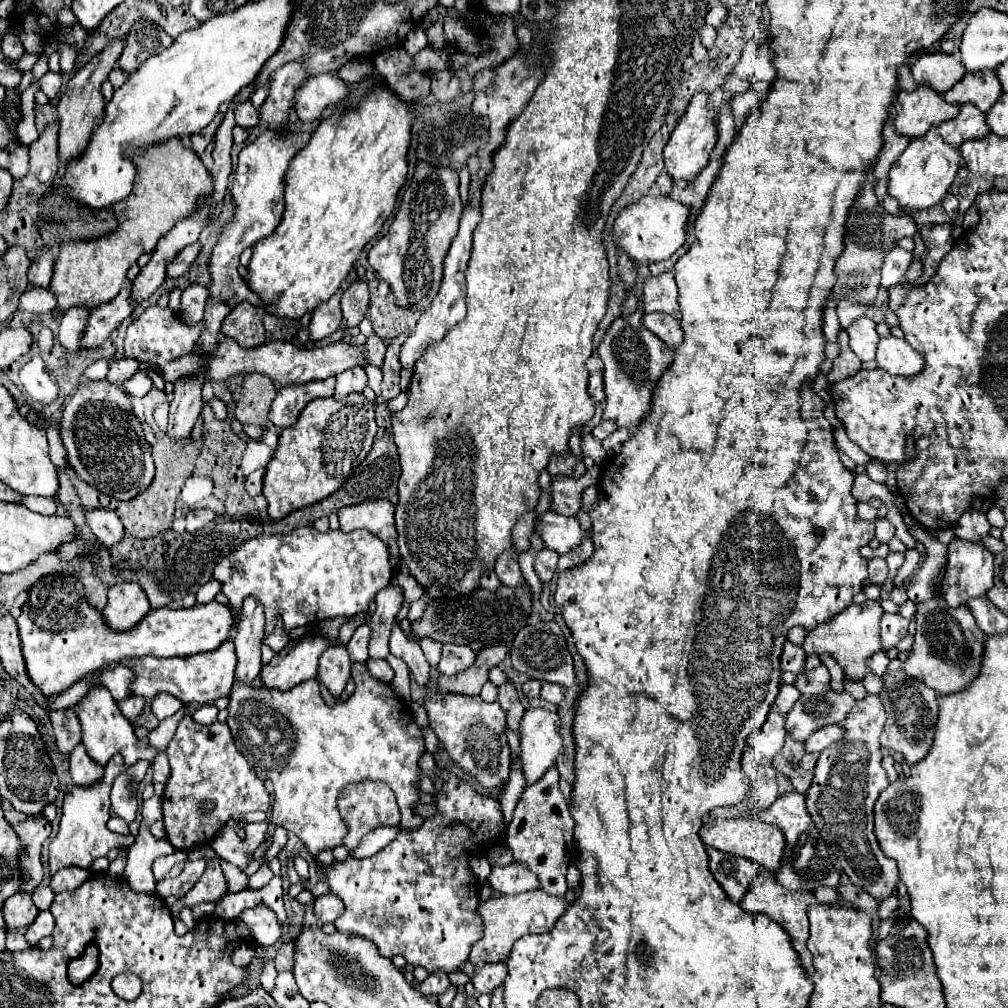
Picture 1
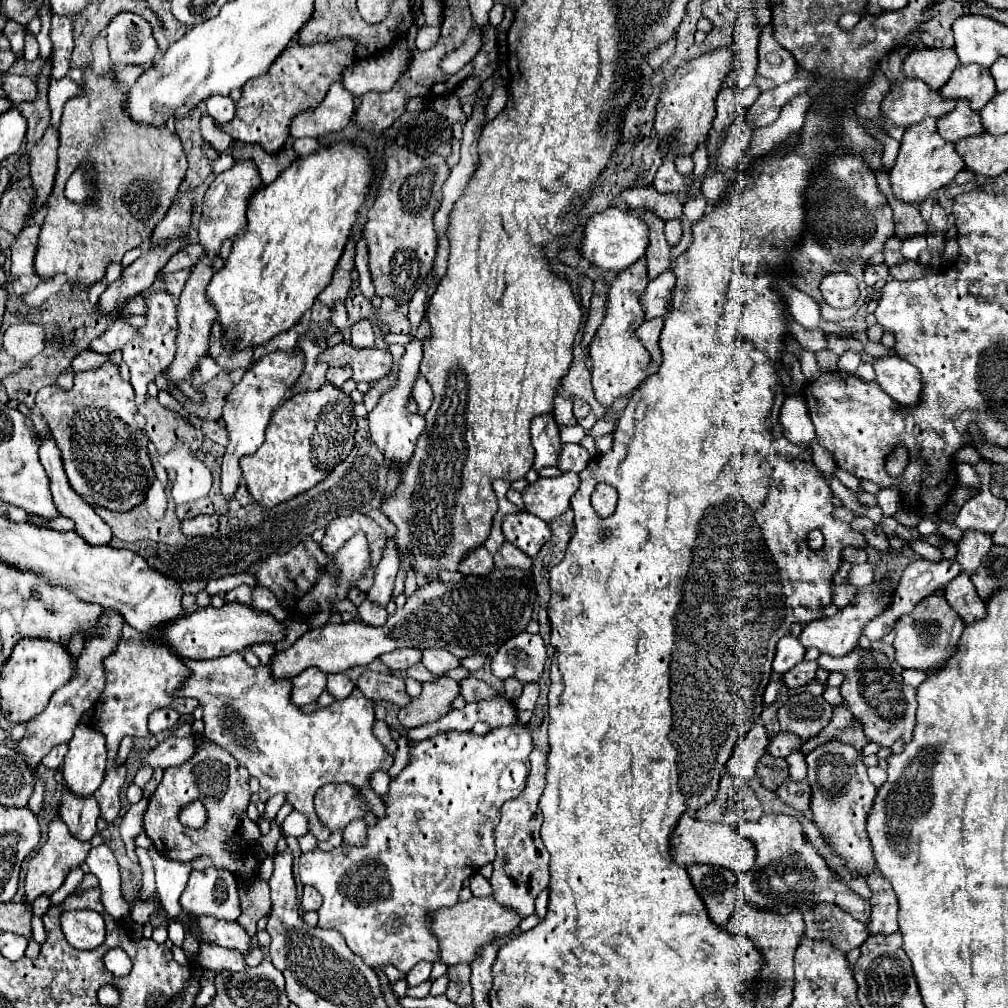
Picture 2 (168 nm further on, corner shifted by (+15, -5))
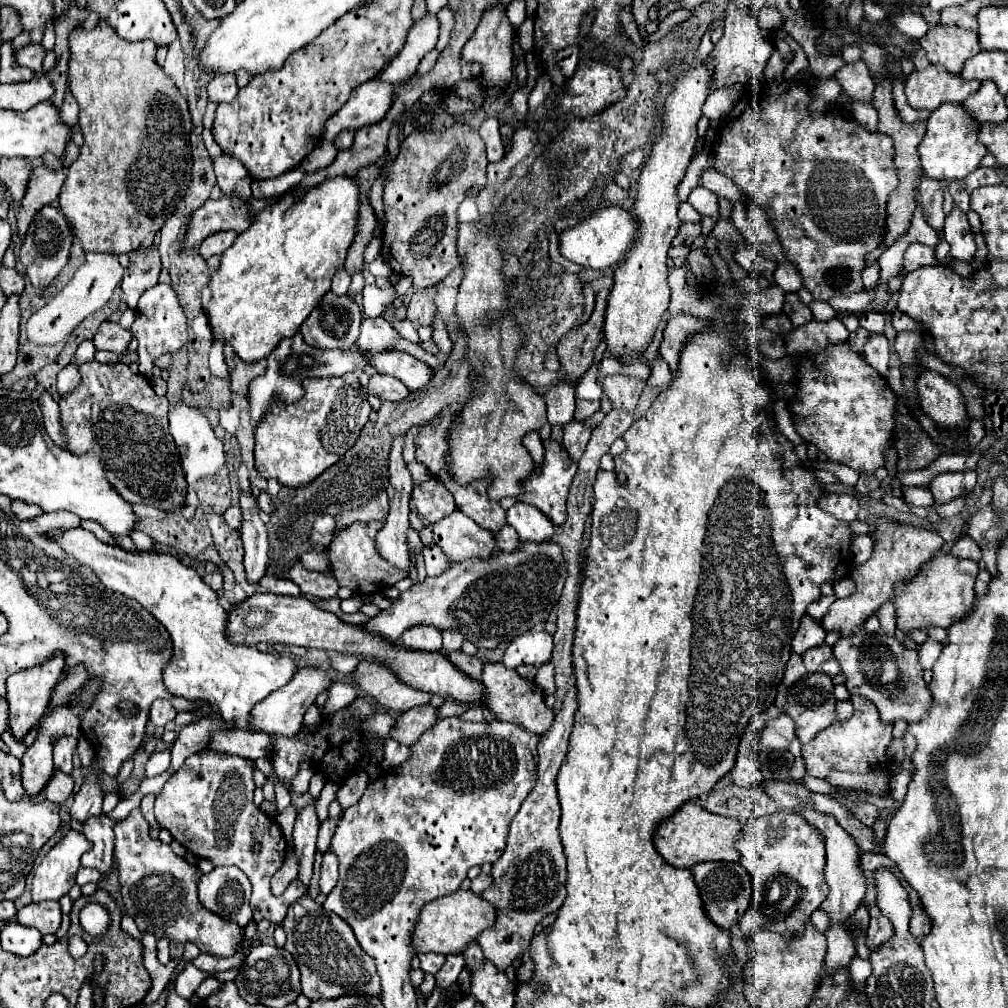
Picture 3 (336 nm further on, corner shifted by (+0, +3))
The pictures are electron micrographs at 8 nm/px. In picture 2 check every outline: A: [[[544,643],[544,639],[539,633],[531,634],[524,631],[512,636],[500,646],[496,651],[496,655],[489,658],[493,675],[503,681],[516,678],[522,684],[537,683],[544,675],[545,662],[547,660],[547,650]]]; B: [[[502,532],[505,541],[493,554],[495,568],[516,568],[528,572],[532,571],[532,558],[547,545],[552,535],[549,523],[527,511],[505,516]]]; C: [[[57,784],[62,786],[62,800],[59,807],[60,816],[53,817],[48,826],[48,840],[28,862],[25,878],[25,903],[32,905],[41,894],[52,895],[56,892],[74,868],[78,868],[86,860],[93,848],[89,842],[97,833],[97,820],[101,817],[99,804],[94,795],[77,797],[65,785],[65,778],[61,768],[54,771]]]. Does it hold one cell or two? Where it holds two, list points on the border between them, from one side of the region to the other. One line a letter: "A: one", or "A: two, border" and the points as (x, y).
A: one
B: two, border (505, 541), (509, 541), (531, 558)
C: two, border (60, 815), (67, 828), (77, 838), (88, 841)

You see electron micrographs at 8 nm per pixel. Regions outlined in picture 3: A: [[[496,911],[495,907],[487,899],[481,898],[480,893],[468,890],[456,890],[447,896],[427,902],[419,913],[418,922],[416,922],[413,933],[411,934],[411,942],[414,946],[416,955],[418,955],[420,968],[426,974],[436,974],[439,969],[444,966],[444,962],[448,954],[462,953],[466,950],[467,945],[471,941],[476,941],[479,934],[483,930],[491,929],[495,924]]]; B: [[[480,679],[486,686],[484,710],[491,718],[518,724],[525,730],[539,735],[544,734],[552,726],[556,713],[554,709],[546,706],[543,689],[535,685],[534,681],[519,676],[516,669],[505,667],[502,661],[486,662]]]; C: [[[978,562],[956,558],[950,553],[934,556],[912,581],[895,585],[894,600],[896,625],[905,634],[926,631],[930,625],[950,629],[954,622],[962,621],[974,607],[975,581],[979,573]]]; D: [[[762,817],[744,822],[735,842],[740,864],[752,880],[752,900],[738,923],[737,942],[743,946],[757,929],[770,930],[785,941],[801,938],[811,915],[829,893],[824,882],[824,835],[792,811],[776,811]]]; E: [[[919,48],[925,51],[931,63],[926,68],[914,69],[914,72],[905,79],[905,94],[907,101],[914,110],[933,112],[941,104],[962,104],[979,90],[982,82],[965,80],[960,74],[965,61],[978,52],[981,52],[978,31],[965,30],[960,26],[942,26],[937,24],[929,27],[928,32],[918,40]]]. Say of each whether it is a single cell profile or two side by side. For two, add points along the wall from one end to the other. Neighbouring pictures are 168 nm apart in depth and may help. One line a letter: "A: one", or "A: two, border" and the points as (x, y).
A: two, border (417, 954), (434, 951), (441, 953), (445, 957)
B: one
C: one
D: one
E: two, border (931, 64), (939, 63), (948, 71), (959, 75)

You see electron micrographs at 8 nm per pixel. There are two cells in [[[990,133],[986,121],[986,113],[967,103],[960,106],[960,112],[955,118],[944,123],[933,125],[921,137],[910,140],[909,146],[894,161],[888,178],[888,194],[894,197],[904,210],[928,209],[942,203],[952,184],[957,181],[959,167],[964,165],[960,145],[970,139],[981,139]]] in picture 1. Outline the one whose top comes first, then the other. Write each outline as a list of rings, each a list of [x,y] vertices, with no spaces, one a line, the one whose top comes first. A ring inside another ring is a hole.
[[[973,103],[960,106],[958,115],[939,124],[938,129],[943,140],[954,147],[960,147],[970,139],[981,139],[990,133],[986,113],[981,112]]]
[[[933,125],[933,127],[930,127],[929,131],[921,135],[921,137],[911,139],[909,146],[906,147],[897,160],[894,161],[888,174],[888,194],[894,197],[899,206],[904,210],[928,209],[942,203],[943,198],[947,196],[947,192],[949,192],[952,184],[957,181],[957,172],[961,165],[964,165],[964,159],[960,147],[954,147],[946,143],[939,133],[938,126]]]

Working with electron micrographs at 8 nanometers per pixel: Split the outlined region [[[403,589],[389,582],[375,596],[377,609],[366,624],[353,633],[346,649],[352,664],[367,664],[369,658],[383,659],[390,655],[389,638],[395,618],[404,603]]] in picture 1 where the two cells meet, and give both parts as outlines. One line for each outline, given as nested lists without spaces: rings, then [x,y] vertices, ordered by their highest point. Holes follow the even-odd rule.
[[[389,582],[375,596],[377,609],[366,622],[370,628],[368,641],[369,658],[383,659],[390,655],[389,638],[395,618],[404,603],[403,589]]]
[[[366,624],[359,626],[353,633],[350,641],[347,643],[346,649],[348,657],[352,664],[367,664],[369,659],[368,641],[370,637],[370,628]]]

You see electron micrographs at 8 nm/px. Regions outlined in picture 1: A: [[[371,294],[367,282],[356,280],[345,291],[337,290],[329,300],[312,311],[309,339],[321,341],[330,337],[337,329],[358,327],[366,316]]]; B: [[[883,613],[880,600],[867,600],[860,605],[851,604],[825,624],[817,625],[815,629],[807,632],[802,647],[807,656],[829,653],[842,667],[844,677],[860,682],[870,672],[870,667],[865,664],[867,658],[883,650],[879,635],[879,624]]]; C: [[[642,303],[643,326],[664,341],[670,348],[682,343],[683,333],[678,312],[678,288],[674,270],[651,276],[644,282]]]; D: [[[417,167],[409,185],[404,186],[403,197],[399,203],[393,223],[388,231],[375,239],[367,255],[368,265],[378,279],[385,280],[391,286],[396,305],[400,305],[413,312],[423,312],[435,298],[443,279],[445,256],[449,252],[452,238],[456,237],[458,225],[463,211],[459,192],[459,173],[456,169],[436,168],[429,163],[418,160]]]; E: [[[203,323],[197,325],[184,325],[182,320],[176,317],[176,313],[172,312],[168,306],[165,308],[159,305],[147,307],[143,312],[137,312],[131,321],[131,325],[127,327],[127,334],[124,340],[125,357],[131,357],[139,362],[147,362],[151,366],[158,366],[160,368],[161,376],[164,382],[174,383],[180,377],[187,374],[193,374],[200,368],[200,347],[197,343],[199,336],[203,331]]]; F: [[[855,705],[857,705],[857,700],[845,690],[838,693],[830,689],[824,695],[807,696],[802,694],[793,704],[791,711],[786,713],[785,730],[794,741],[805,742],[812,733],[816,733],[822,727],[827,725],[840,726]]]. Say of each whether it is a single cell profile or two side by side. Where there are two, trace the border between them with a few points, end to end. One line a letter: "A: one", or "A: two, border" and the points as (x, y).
A: two, border (342, 291), (339, 299), (342, 327)
B: one
C: two, border (644, 313), (659, 311), (678, 316)
D: one
E: one
F: one

